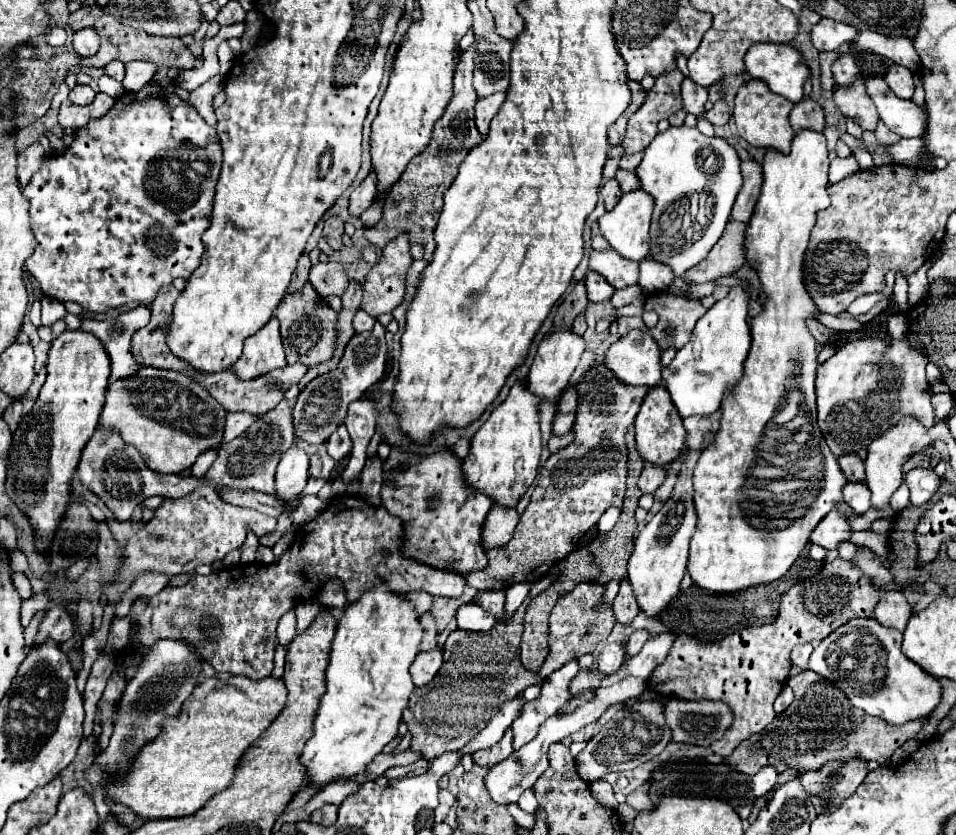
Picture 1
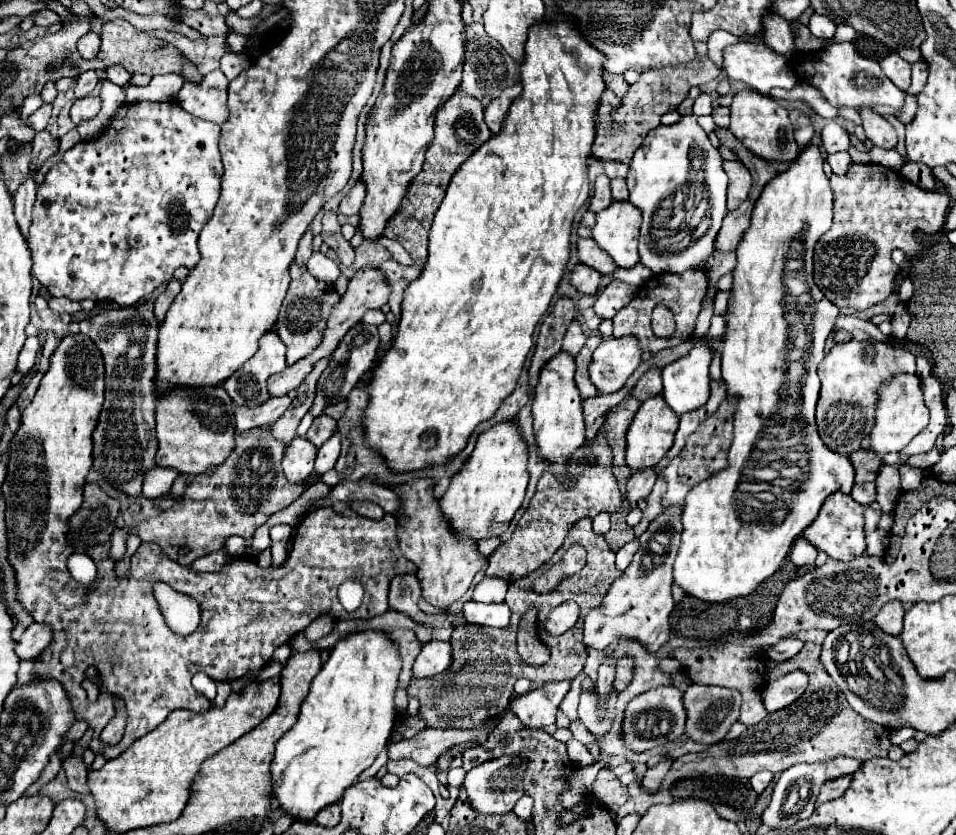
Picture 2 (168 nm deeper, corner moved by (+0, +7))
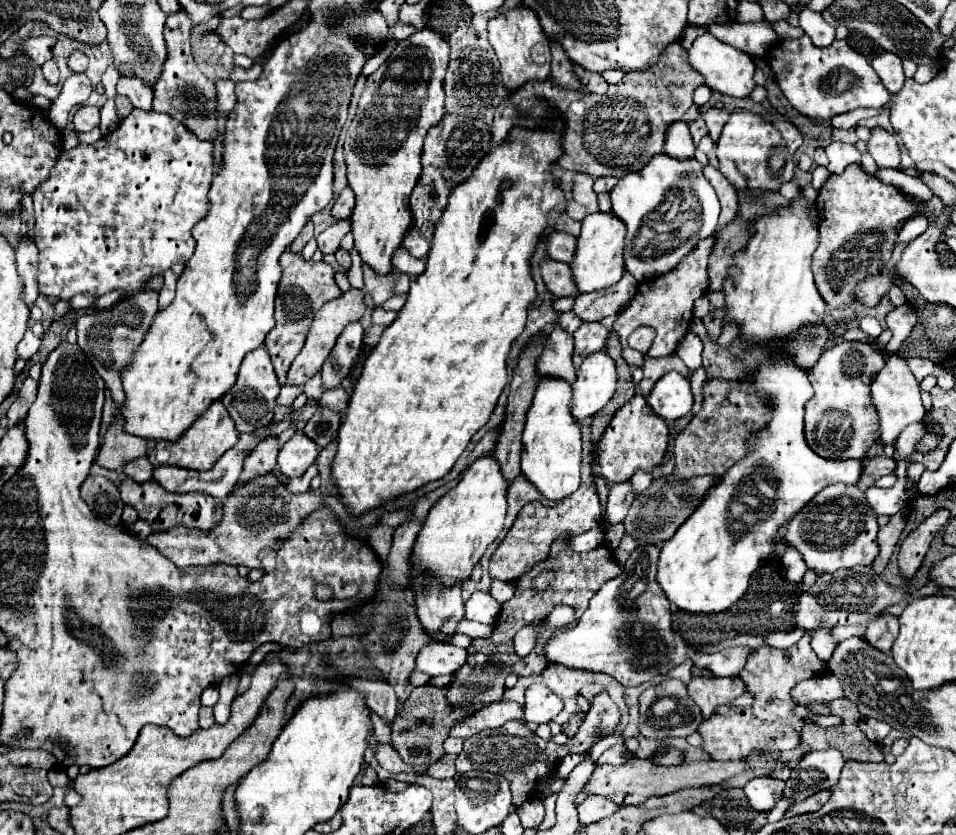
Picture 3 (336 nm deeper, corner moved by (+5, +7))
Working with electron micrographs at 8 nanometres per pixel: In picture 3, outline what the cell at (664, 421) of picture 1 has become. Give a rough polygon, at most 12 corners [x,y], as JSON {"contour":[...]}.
{"contour":[[635,395],[597,447],[597,473],[621,483],[661,463],[669,425]]}

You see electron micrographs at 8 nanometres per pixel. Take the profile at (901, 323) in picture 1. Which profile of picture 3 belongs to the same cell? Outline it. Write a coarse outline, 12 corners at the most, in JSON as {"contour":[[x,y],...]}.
{"contour":[[865,317],[860,320],[864,332],[871,337],[881,335],[877,319]]}

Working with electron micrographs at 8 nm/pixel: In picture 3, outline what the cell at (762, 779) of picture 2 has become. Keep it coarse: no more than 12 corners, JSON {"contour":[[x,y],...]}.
{"contour":[[751,779],[743,791],[757,811],[775,805],[783,781]]}

